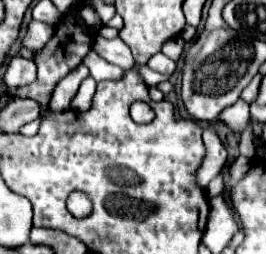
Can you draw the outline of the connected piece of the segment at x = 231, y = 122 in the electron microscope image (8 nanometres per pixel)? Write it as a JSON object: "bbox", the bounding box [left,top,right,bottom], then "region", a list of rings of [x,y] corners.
{"bbox":[218,97,250,133],"region":[[[240,97],[232,107],[226,107],[220,115],[218,121],[224,123],[232,133],[242,133],[250,125],[250,115],[248,115],[248,103]]]}

